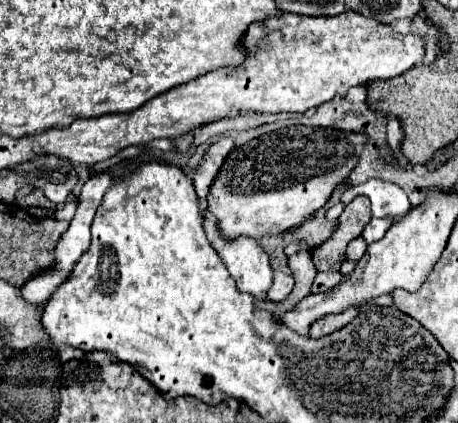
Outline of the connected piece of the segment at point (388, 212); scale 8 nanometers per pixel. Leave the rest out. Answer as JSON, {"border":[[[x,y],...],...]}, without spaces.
{"border":[[[368,179],[366,183],[349,187],[340,202],[344,205],[350,203],[355,197],[355,189],[358,189],[358,195],[366,195],[372,201],[372,217],[398,221],[412,209],[412,203],[406,193],[398,185],[382,179]]]}

